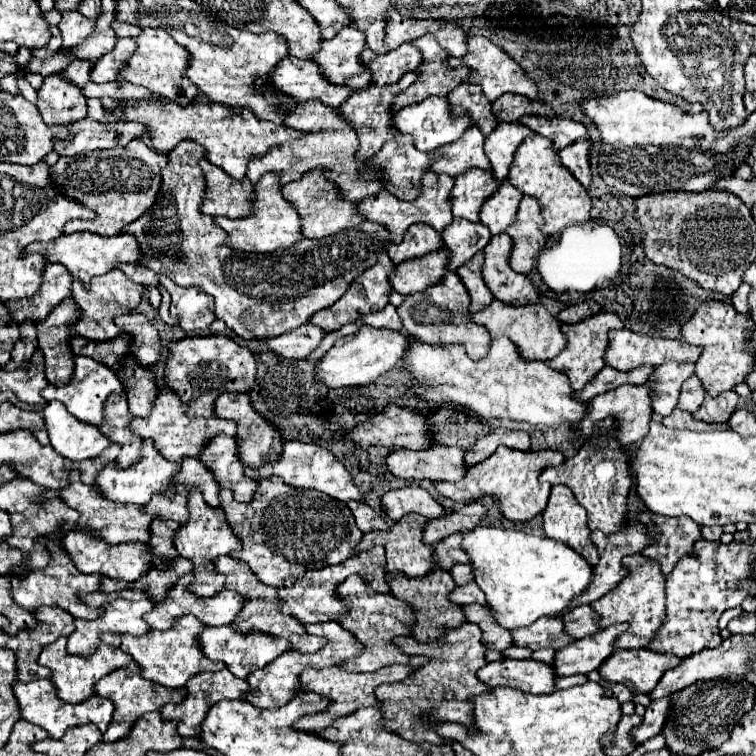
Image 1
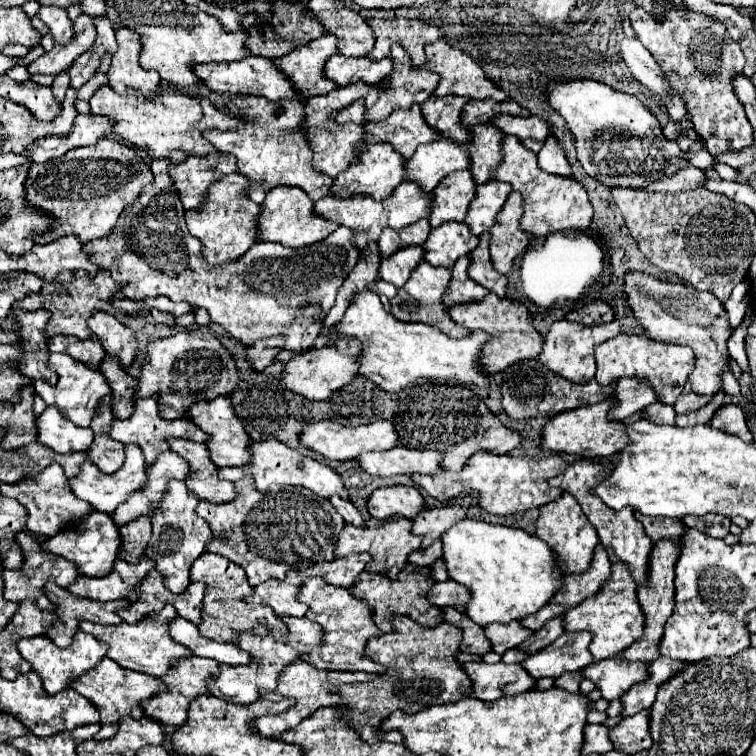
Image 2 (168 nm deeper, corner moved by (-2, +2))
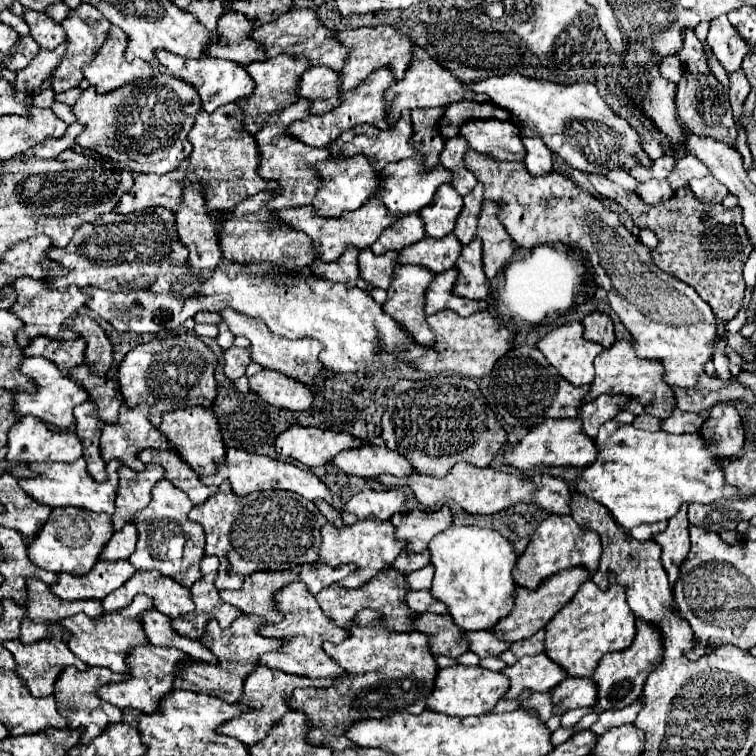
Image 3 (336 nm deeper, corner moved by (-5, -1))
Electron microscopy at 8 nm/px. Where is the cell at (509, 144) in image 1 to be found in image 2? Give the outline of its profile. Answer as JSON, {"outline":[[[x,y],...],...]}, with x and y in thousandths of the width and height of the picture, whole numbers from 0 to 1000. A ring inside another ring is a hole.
{"outline":[[[649,163],[644,165],[628,165],[626,168],[626,187],[623,187],[623,226],[631,242],[644,242],[649,239],[652,221],[663,216],[665,202],[663,202],[663,189],[665,189],[668,176],[657,173]]]}

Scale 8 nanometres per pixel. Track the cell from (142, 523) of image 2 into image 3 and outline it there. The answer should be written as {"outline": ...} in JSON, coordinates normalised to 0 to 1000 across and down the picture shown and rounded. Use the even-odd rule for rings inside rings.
{"outline":[[[175,693],[164,696],[161,701],[151,704],[143,714],[143,722],[138,722],[138,733],[132,733],[132,741],[169,741],[180,722],[180,698]]]}

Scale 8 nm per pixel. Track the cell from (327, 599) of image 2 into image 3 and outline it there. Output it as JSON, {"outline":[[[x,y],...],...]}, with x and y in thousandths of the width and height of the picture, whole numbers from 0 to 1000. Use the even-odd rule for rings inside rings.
{"outline":[[[384,770],[381,775],[365,780],[362,807],[368,807],[376,817],[368,825],[352,828],[347,833],[347,839],[354,844],[373,847],[376,852],[365,862],[347,865],[344,881],[352,881],[357,886],[373,886],[381,892],[405,894],[405,897],[444,897],[444,894],[455,892],[455,886],[450,886],[450,881],[439,870],[434,870],[434,865],[426,860],[426,849],[447,852],[460,841],[460,836],[455,831],[447,831],[429,815],[418,791],[405,780],[405,775],[399,770]]]}

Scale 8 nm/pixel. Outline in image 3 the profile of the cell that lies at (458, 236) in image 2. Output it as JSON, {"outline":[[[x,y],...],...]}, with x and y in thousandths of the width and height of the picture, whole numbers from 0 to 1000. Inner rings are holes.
{"outline":[[[593,310],[579,317],[561,315],[534,328],[529,333],[526,349],[550,349],[566,354],[571,362],[582,362],[593,354],[601,354],[608,333],[611,333],[611,323],[601,310]]]}

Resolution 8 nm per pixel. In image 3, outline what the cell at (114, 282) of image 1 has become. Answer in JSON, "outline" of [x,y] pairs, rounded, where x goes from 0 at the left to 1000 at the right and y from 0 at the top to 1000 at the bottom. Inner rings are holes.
{"outline":[[[24,368],[21,376],[16,376],[19,386],[21,386],[21,402],[13,407],[16,415],[21,415],[21,421],[29,423],[29,437],[21,442],[24,455],[32,460],[42,452],[42,447],[48,444],[63,444],[69,450],[93,450],[98,447],[98,442],[93,437],[82,434],[82,426],[90,418],[98,418],[103,407],[111,405],[114,392],[106,386],[106,381],[93,378],[87,386],[77,386],[74,381],[69,381],[69,376],[56,373],[56,370],[45,370],[45,368]]]}

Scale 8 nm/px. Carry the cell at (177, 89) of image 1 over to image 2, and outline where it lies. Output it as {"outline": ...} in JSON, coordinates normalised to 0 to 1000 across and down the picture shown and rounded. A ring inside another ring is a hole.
{"outline":[[[160,36],[155,41],[155,57],[157,67],[147,78],[147,89],[142,94],[144,115],[149,120],[165,126],[171,118],[179,118],[184,123],[202,123],[210,120],[213,104],[205,94],[192,94],[184,86],[187,73],[187,46],[181,41]]]}

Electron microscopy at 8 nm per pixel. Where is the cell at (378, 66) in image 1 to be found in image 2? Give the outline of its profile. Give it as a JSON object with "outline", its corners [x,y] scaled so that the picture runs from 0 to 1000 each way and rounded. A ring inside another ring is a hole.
{"outline":[[[440,73],[430,83],[430,97],[435,104],[440,104],[451,115],[472,107],[493,112],[515,102],[515,97],[520,97],[520,78],[509,75],[504,81],[493,81],[488,75]]]}

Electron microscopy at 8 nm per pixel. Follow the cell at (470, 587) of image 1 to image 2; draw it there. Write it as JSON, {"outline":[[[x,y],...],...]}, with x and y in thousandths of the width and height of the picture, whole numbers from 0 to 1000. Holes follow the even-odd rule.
{"outline":[[[597,766],[589,771],[575,771],[567,782],[567,795],[578,803],[604,803],[615,808],[615,798],[620,795],[620,782],[610,776],[610,771],[599,771]]]}

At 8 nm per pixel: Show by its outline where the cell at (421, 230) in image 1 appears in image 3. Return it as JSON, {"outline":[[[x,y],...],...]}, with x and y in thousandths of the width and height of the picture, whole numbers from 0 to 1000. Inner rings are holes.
{"outline":[[[537,283],[529,286],[519,299],[513,299],[503,315],[489,325],[495,336],[508,336],[513,331],[529,333],[534,325],[542,325],[548,320],[556,320],[563,312],[561,294],[553,283]]]}

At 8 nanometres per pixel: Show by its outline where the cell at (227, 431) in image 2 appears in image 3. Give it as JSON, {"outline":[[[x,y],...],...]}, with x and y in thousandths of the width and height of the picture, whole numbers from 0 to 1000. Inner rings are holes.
{"outline":[[[249,537],[243,542],[222,545],[222,548],[217,548],[209,569],[217,571],[217,577],[225,585],[225,593],[233,595],[238,601],[238,606],[243,606],[243,611],[249,611],[249,616],[254,616],[254,622],[259,622],[259,627],[265,627],[265,630],[283,627],[288,611],[296,608],[299,593],[296,593],[296,585],[294,585],[288,558],[286,558],[278,540]]]}

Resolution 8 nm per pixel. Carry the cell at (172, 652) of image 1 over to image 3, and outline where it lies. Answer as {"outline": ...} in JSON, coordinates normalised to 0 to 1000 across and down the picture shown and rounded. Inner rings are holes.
{"outline":[[[180,786],[180,791],[175,794],[172,802],[167,802],[164,807],[153,807],[153,812],[143,812],[138,810],[132,817],[116,817],[114,812],[101,812],[101,815],[90,815],[79,820],[79,828],[90,836],[90,857],[106,870],[111,873],[116,881],[140,881],[148,889],[156,892],[167,892],[167,860],[175,854],[185,854],[185,852],[196,852],[190,836],[188,836],[188,825],[185,825],[185,812],[196,804],[201,804],[201,794],[190,786]]]}

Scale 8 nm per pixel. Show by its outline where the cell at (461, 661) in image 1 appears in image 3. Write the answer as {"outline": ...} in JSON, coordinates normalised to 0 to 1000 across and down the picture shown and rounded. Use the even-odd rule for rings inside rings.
{"outline":[[[476,807],[476,812],[471,812],[471,823],[466,823],[466,828],[460,831],[460,844],[450,852],[429,852],[429,862],[442,870],[447,876],[450,884],[455,884],[455,894],[447,894],[442,899],[439,907],[434,910],[392,910],[384,921],[384,926],[378,923],[381,934],[389,942],[402,944],[407,968],[405,968],[405,979],[413,987],[434,987],[442,989],[450,987],[447,979],[452,979],[452,984],[460,984],[458,979],[458,966],[468,958],[468,952],[481,952],[481,950],[505,950],[521,942],[561,942],[563,939],[563,921],[571,915],[574,910],[574,897],[577,897],[577,876],[571,862],[566,860],[566,841],[563,839],[550,839],[550,836],[513,836],[505,831],[503,820],[500,820],[500,810],[495,807]]]}

